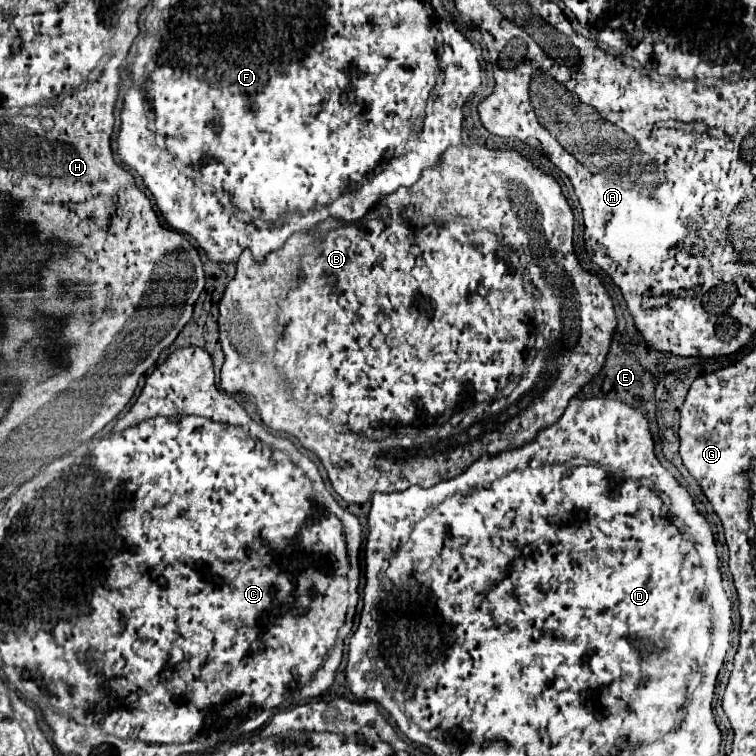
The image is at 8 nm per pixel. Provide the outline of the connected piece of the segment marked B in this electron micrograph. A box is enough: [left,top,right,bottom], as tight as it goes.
[218,144,616,504]

